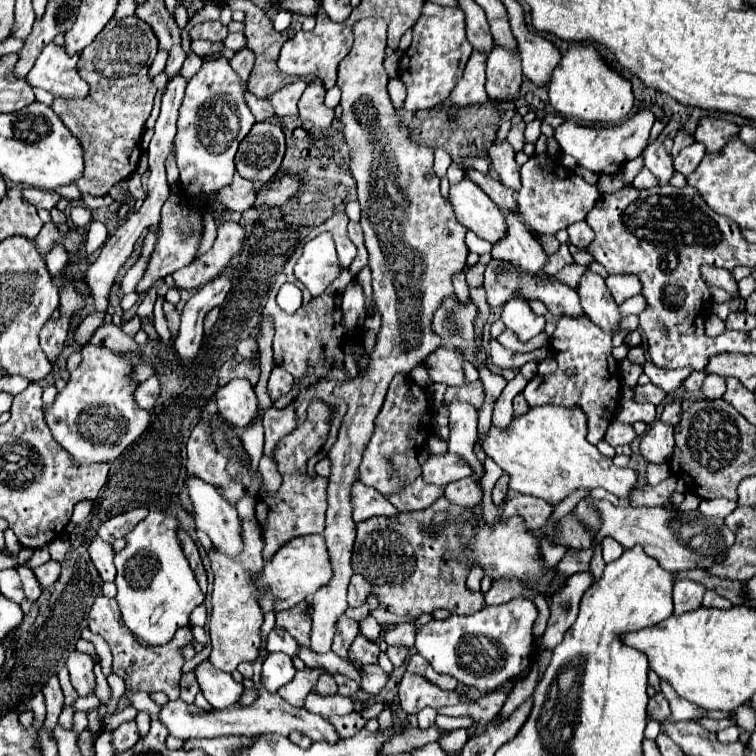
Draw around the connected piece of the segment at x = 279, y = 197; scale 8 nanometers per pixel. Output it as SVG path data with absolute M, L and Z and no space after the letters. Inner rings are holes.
M281 177L281 179L273 179L265 185L261 185L261 189L257 189L257 197L253 207L259 205L281 205L285 201L291 199L291 195L295 195L299 189L299 179L297 177Z

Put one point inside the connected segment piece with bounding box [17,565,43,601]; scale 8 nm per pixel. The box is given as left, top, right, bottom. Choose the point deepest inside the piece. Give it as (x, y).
(31, 586)

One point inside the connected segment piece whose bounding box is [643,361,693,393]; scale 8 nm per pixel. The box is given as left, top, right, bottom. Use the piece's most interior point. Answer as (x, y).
(668, 379)

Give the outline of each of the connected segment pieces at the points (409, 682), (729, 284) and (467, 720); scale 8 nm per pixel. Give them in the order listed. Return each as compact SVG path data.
M405 673L399 685L399 705L405 713L415 715L423 707L444 707L459 703L459 694L439 689L423 675Z
M703 269L703 277L707 277L707 285L711 289L713 301L727 303L739 297L739 283L725 269Z
M437 715L435 725L439 729L459 729L459 727L471 727L473 719L471 717L447 717L447 715Z

